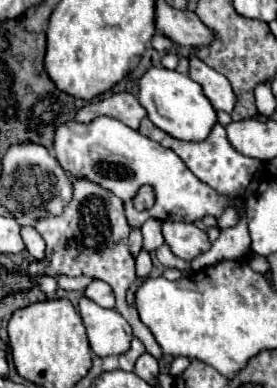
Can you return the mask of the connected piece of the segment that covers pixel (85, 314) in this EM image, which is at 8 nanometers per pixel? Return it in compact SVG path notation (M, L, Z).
M82 297L78 303L78 313L88 331L90 347L98 357L122 355L128 351L132 329L116 309L104 309L88 297Z

